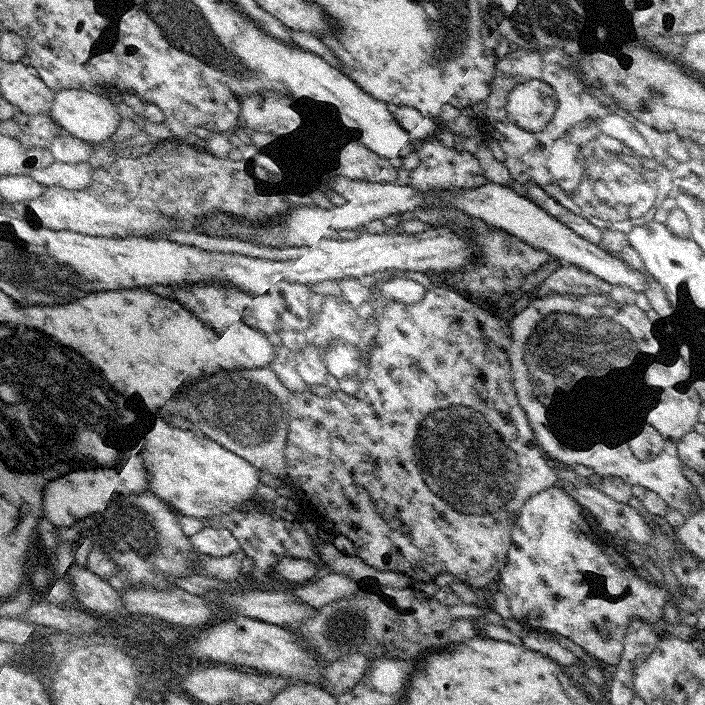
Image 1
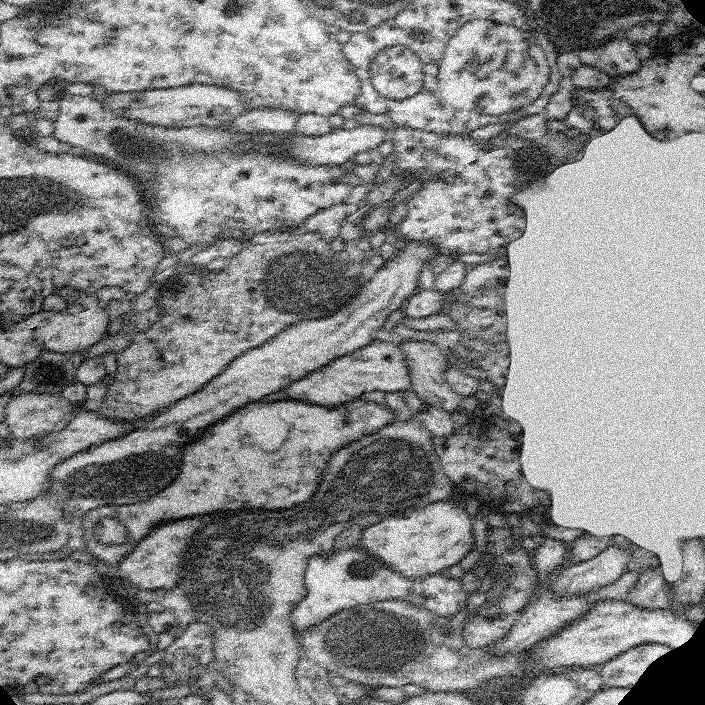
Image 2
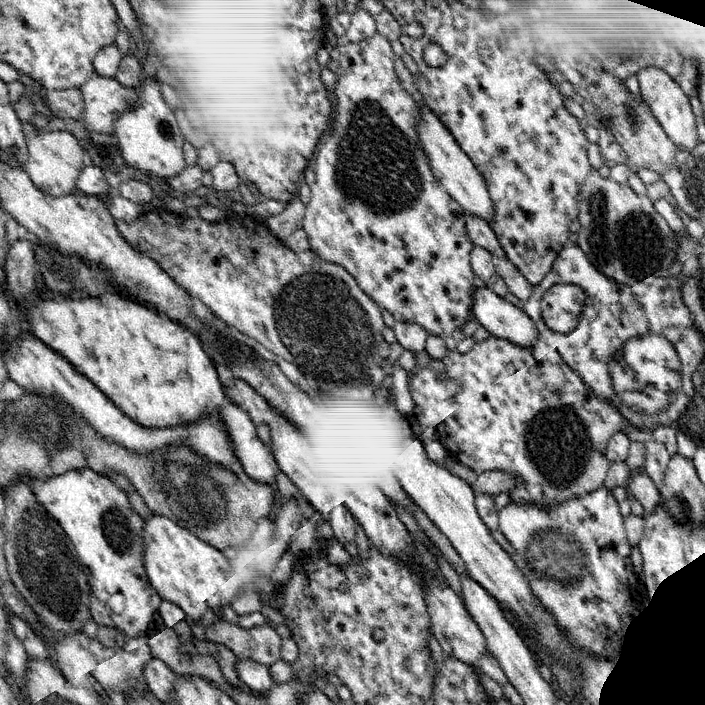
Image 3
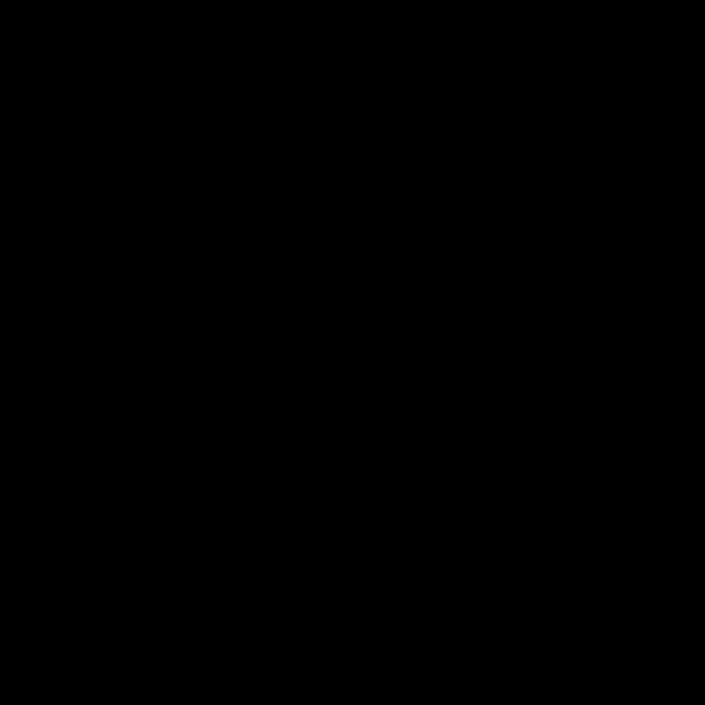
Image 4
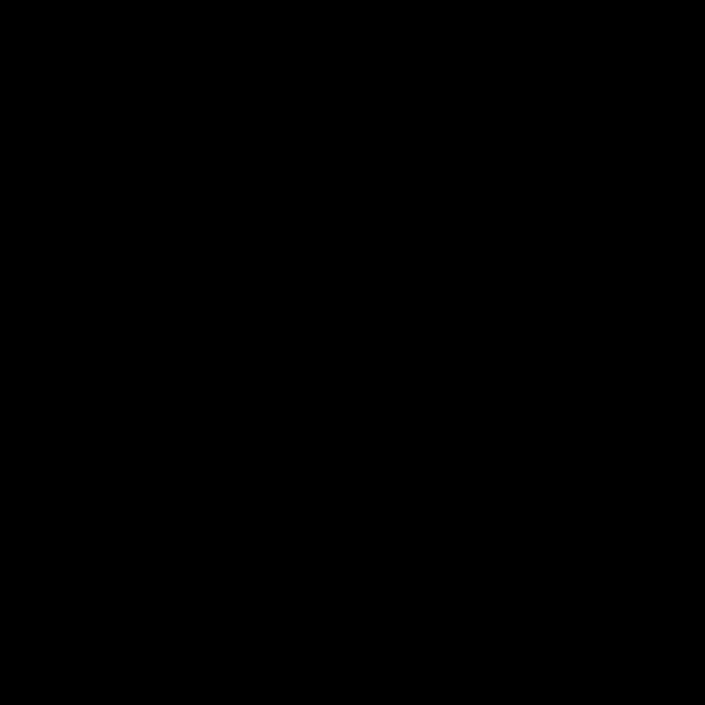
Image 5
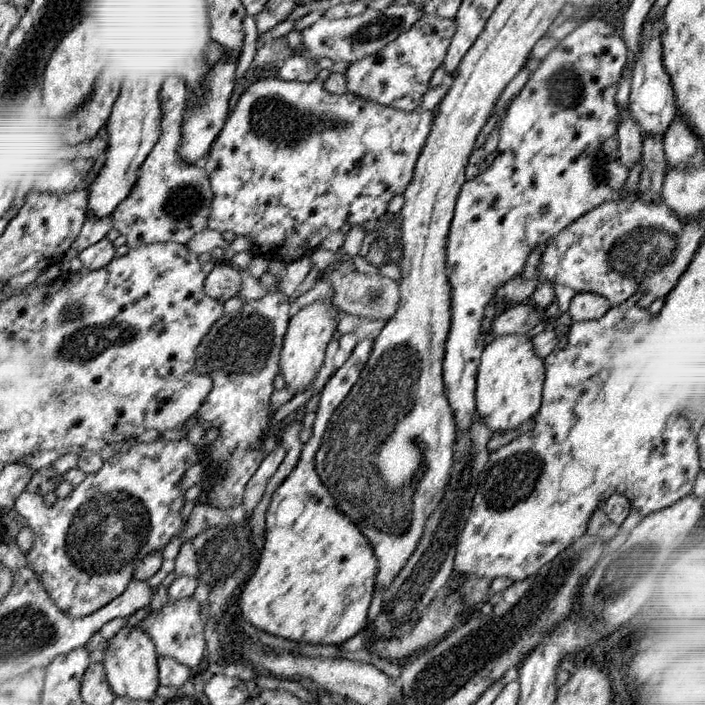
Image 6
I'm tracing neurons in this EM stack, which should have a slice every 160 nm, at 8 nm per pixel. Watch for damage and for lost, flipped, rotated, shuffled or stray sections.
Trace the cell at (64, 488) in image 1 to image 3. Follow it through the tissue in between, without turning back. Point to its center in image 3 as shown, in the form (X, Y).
(99, 521)

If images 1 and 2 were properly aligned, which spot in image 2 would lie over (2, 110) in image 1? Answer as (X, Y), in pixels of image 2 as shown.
(12, 366)

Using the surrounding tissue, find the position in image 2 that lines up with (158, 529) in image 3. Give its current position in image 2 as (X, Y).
(398, 528)

